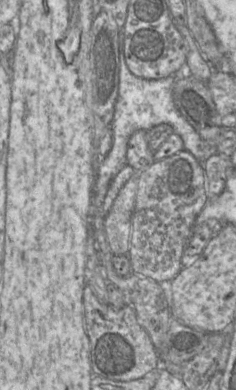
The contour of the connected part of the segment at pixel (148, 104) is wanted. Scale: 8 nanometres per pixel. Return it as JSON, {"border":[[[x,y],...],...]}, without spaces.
{"border":[[[123,32],[118,34],[119,44],[119,88],[118,96],[114,106],[113,120],[110,125],[113,134],[113,144],[110,151],[101,158],[96,172],[94,172],[94,183],[92,197],[89,206],[89,231],[94,233],[94,218],[103,217],[102,206],[111,181],[117,173],[127,164],[126,152],[131,135],[137,130],[149,130],[162,123],[170,124],[173,133],[178,134],[184,143],[184,149],[189,151],[200,163],[204,162],[217,152],[217,148],[201,139],[198,132],[182,116],[176,108],[172,89],[175,83],[175,75],[160,79],[144,79],[135,76],[128,68],[124,55]]]}

